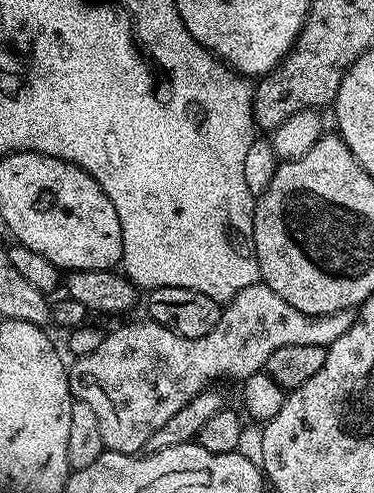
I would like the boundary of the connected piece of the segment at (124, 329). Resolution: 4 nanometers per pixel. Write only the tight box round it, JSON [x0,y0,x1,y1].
[69,282,356,456]

